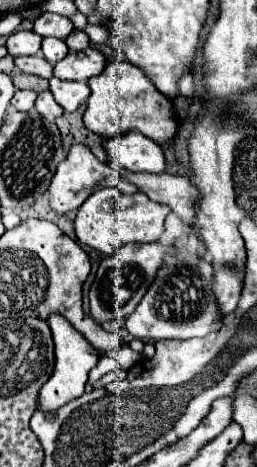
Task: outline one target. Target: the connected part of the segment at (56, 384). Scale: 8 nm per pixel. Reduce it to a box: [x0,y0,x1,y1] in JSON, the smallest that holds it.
[40,313,98,411]

